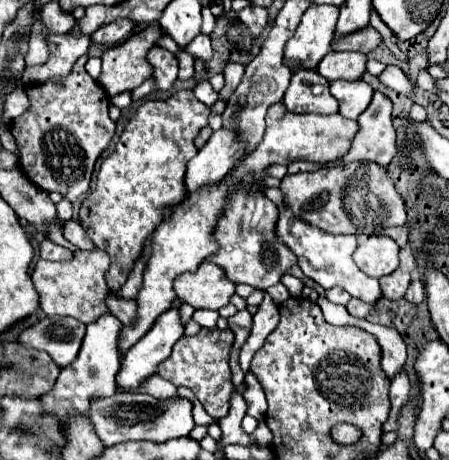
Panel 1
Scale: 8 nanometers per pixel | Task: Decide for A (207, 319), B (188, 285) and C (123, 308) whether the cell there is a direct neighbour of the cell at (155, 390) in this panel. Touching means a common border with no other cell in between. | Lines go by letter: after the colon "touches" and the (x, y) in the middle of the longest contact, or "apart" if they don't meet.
A: apart
B: apart
C: apart

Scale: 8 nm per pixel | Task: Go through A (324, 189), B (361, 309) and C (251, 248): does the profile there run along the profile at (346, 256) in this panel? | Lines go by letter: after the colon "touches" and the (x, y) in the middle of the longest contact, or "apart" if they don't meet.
A: touches (317, 226)
B: touches (362, 301)
C: touches (280, 241)

